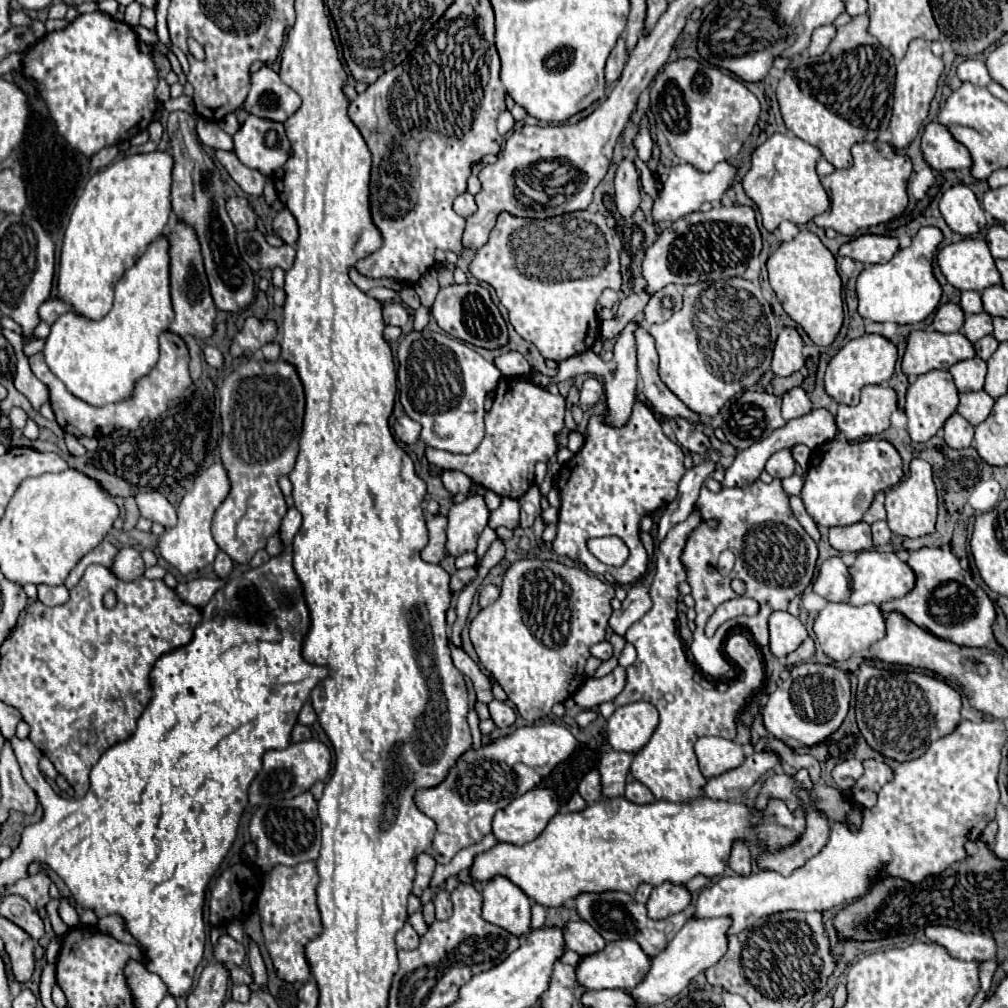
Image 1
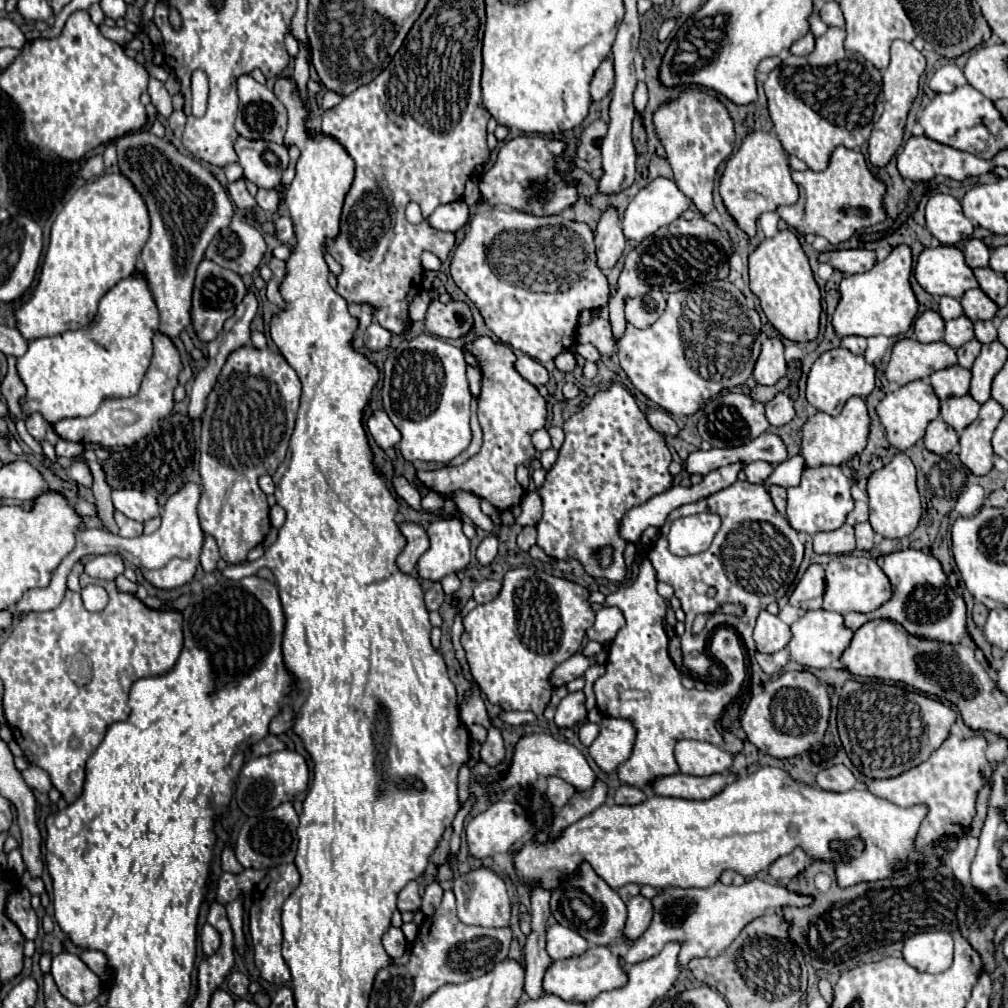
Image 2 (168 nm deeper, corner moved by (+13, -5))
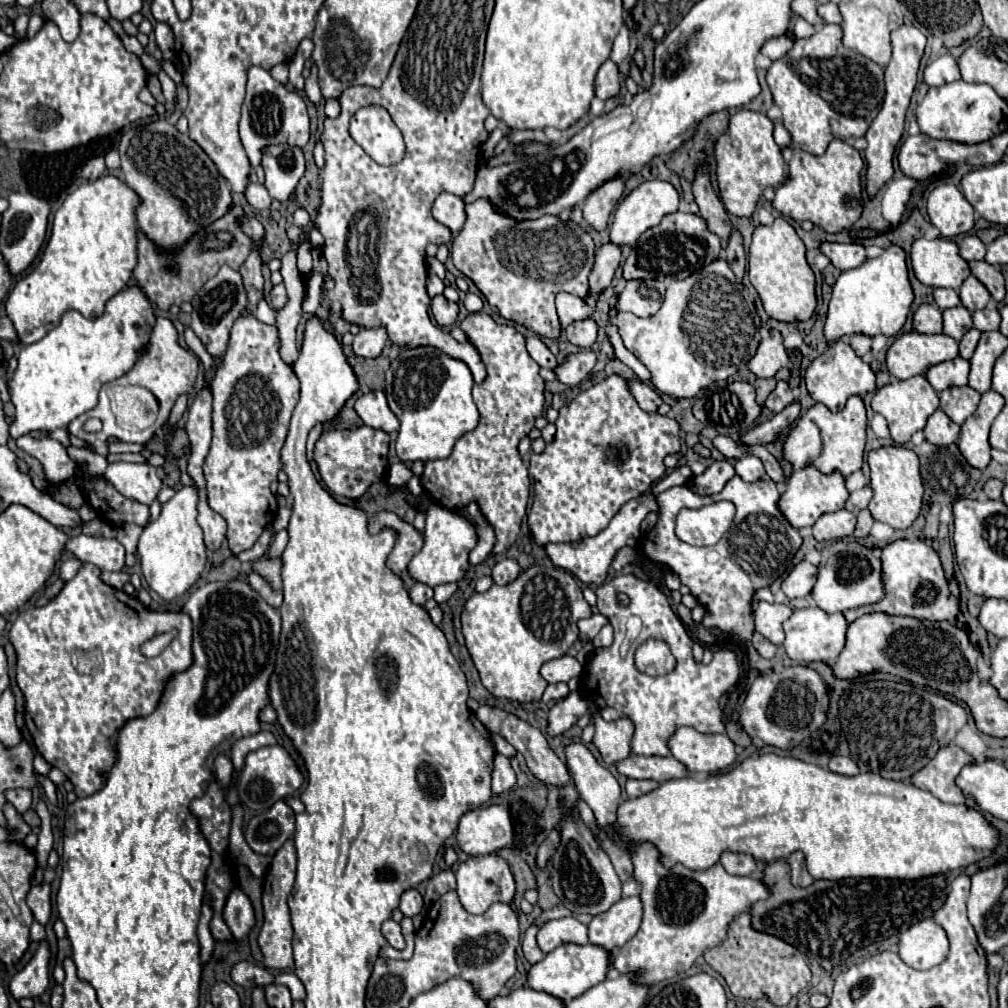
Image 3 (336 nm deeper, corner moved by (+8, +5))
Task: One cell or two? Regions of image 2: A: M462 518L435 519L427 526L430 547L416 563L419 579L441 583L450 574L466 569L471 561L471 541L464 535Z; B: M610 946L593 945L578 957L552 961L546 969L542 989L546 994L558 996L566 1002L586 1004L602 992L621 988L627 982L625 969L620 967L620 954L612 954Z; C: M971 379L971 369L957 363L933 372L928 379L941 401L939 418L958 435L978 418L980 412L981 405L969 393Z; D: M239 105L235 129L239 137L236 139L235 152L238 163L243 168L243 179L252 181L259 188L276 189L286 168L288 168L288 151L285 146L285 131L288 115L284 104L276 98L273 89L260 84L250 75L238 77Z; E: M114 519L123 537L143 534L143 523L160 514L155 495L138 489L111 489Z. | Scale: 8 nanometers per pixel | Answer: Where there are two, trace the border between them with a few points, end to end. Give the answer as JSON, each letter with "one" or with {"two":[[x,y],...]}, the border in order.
{"A":"one","B":"one","C":{"two":[[969,393],[946,397],[941,401]]},"D":{"two":[[239,136],[279,142],[284,145]]},"E":{"two":[[115,510],[117,509],[121,513],[142,523]]}}

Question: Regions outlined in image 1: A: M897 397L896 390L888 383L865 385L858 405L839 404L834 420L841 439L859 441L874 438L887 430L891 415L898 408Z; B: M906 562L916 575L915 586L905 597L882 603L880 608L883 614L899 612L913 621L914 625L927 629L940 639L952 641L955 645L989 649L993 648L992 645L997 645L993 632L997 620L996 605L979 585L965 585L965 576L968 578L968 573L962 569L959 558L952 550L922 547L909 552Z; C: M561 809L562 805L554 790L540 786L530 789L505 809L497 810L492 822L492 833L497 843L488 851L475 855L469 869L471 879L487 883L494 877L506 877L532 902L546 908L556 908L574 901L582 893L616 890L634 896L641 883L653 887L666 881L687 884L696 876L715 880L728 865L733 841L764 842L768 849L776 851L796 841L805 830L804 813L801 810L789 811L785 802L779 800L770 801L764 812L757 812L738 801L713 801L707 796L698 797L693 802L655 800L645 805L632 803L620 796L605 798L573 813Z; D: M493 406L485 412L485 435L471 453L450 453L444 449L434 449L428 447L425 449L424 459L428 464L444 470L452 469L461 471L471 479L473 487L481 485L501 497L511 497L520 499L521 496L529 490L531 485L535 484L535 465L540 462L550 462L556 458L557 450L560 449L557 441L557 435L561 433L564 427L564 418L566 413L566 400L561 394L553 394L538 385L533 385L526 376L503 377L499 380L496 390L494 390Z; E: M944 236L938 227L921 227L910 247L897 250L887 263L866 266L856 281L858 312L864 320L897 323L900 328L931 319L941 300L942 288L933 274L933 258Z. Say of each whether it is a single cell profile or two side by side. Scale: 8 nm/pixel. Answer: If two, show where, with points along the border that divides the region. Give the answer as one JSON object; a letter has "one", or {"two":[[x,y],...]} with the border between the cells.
{"A":"one","B":"one","C":{"two":[[561,810],[531,840],[522,844],[506,841],[497,842]]},"D":"one","E":"one"}

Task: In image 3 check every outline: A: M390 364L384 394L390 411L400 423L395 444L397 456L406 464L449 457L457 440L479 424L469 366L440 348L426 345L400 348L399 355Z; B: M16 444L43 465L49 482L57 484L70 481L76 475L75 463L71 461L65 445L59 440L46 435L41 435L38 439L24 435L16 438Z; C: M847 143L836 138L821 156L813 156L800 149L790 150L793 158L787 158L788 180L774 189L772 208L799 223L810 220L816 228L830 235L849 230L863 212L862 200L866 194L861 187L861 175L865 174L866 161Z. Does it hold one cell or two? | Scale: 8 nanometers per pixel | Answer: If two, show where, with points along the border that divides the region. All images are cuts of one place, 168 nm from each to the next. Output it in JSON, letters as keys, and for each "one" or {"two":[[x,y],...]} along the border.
{"A":"one","B":"one","C":"one"}

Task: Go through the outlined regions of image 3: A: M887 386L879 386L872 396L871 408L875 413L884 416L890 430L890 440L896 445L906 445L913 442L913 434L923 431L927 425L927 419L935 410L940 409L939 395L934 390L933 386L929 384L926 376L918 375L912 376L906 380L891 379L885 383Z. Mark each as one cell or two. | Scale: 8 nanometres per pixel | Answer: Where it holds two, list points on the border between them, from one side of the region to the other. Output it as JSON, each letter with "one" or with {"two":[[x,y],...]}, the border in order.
{"A":"one"}

